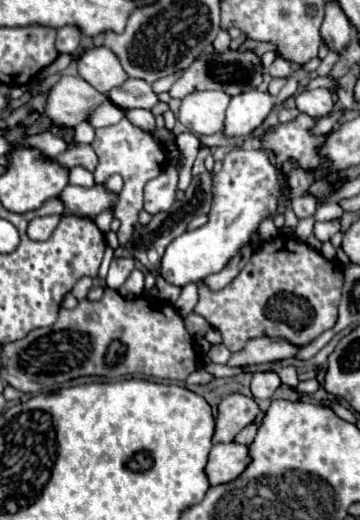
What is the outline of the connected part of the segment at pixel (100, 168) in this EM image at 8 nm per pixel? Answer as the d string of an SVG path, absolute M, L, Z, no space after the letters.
M123 118L121 122L117 122L113 126L97 128L91 148L95 150L95 154L99 158L99 164L93 172L96 184L104 183L111 176L111 172L119 174L123 178L123 190L119 194L117 206L113 208L113 216L121 222L119 232L117 232L119 246L113 250L113 256L115 258L131 256L127 250L127 242L133 234L133 226L137 224L137 216L143 210L143 188L151 178L155 178L163 170L163 166L167 164L167 152L159 142L153 140L153 136L149 132L133 126L127 118Z

